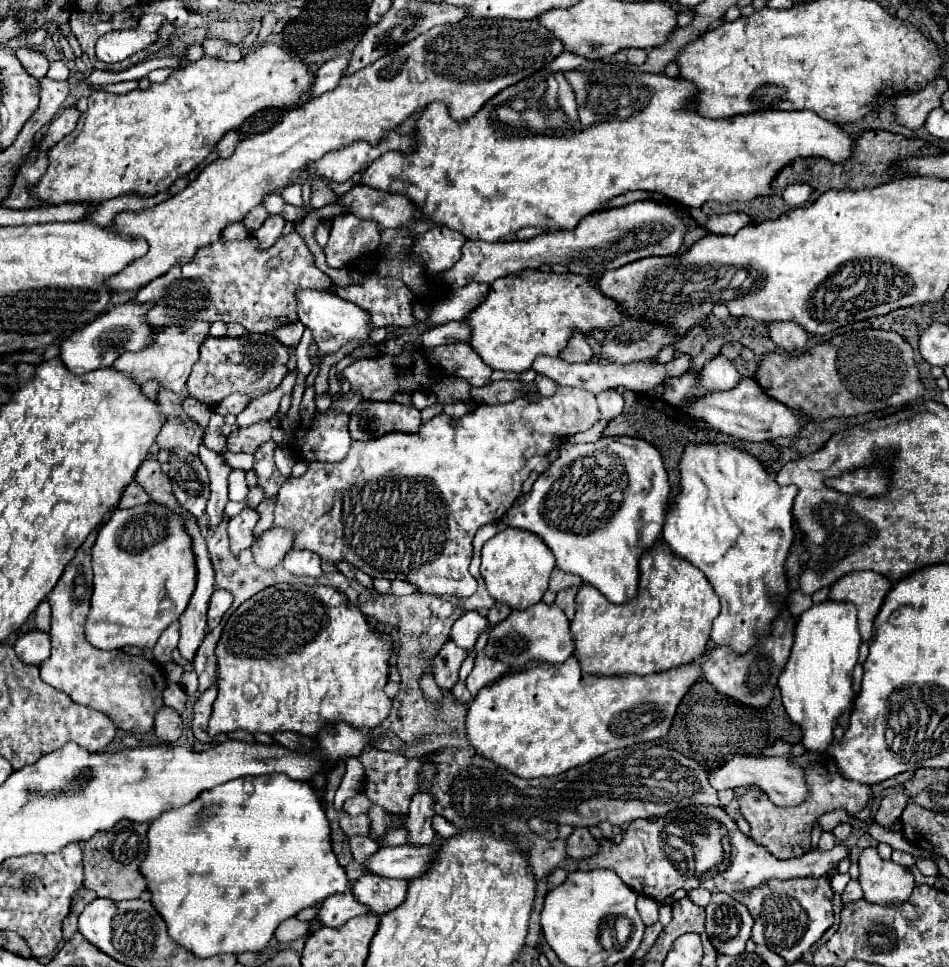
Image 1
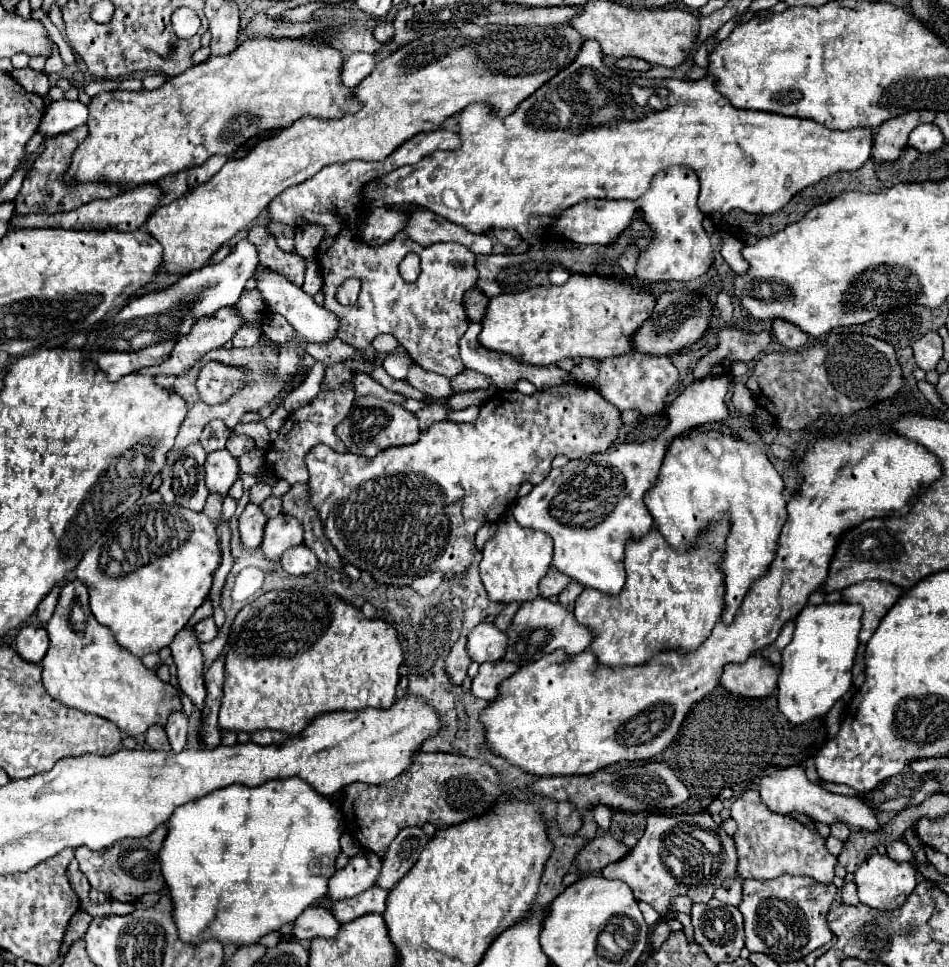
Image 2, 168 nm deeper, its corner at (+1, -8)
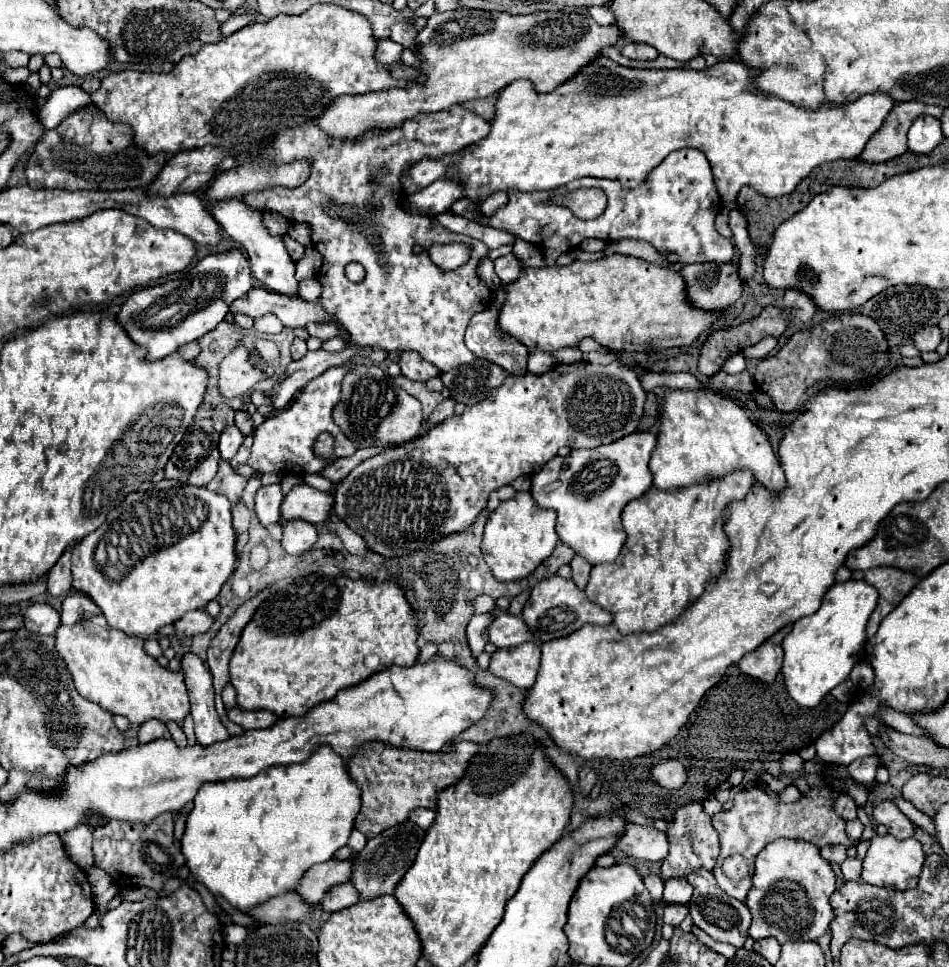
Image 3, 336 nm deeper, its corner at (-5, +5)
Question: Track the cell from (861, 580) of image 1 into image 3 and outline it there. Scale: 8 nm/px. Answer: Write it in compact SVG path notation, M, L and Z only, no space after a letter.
M880 566L880 568L872 568L864 572L864 582L872 584L878 590L878 606L872 612L868 624L866 624L866 638L870 640L882 618L892 612L900 600L918 584L918 576L914 576L912 572L904 572L900 568L892 568L892 566Z

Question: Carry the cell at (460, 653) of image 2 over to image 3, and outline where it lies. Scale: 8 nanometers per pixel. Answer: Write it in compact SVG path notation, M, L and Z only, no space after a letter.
M476 614L472 616L468 628L466 628L466 638L468 638L468 646L472 650L472 656L478 658L488 642L486 638L486 630L488 630L488 622L492 622L492 614Z

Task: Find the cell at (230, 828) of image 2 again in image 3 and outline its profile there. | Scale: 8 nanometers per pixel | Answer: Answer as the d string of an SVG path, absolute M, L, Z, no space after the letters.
M324 746L324 750L312 754L308 762L272 766L272 770L262 770L252 778L202 784L194 798L194 808L186 818L180 846L186 866L198 884L204 884L212 896L224 898L232 908L250 912L272 896L294 892L308 868L330 860L334 852L348 842L358 810L360 790L352 786L352 778L348 778L340 756L330 746Z

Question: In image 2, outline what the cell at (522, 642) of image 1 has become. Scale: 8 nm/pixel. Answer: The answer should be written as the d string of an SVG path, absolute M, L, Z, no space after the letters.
M544 597L522 603L522 607L516 613L514 623L508 627L506 635L508 635L508 649L506 649L504 661L512 661L512 663L520 663L520 665L538 661L556 649L564 649L568 655L576 655L576 653L588 649L594 639L594 633L590 633L590 627L580 625L574 619L574 615L570 611L566 611L560 603L552 603Z

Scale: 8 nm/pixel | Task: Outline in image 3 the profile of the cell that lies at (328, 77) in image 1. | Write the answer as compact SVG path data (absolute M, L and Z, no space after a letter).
M378 40L378 46L374 50L374 60L382 66L388 66L388 64L400 60L400 52L402 52L400 44L396 44L392 40Z

